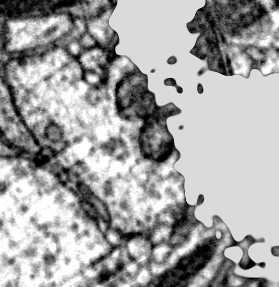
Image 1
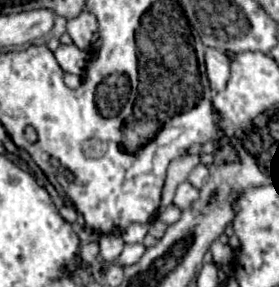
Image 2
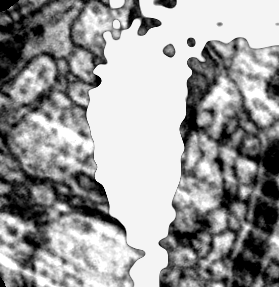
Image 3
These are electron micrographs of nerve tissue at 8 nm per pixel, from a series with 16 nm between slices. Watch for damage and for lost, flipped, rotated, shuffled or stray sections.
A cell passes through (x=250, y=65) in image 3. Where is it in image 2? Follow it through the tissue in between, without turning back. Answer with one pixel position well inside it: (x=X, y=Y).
(x=257, y=82)

